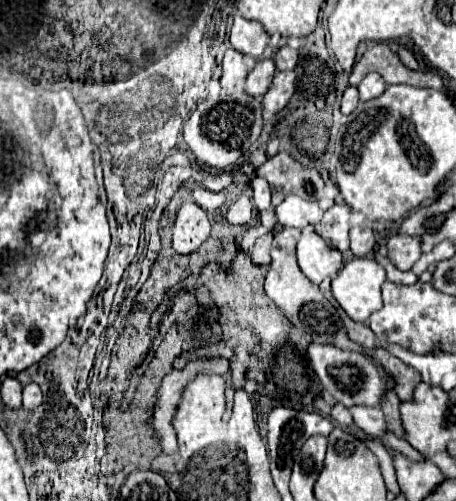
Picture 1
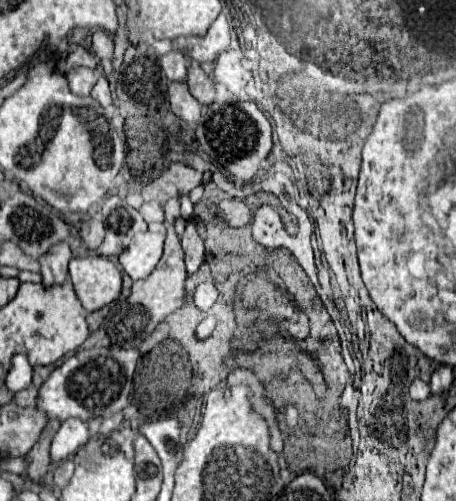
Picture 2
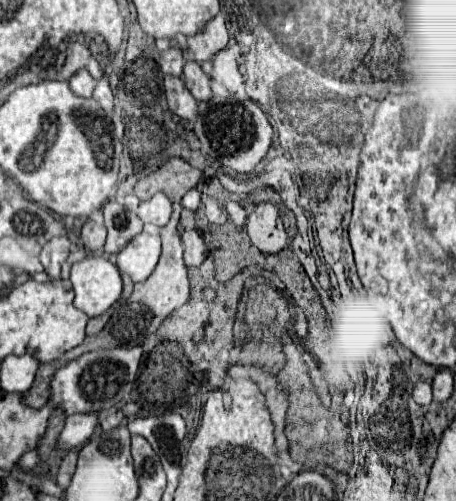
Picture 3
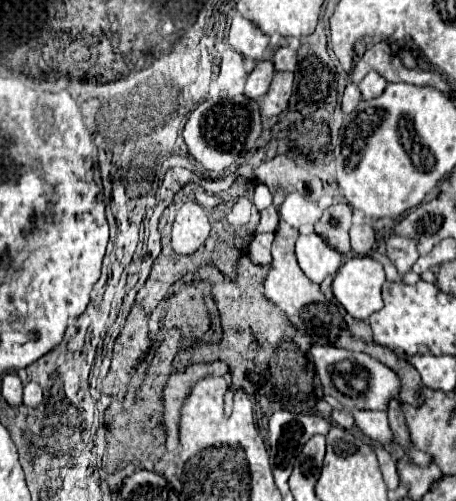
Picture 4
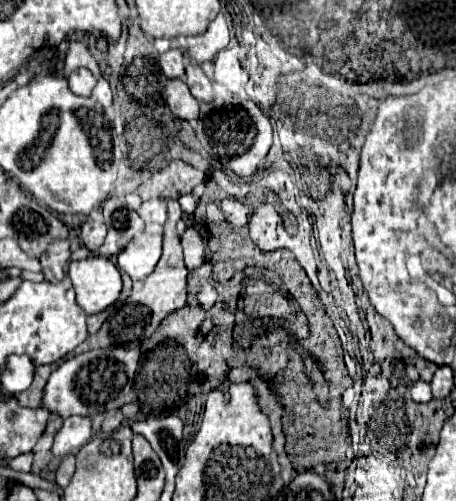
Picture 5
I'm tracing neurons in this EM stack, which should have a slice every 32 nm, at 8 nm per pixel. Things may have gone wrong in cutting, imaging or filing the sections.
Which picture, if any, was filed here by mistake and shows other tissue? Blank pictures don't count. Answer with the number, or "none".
none

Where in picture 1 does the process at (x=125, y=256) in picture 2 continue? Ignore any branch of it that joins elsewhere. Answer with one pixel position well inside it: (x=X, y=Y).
(x=317, y=261)

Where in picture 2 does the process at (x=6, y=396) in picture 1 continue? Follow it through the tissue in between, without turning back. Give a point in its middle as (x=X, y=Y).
(x=440, y=382)

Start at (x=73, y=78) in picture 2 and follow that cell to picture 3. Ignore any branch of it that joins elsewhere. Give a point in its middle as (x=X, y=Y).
(x=83, y=84)

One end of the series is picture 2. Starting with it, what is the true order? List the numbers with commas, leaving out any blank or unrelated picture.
2, 5, 3, 4, 1

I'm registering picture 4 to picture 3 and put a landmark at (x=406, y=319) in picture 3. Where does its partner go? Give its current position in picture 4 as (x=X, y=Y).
(x=49, y=319)

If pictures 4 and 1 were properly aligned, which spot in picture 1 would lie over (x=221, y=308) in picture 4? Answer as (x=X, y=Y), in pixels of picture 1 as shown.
(x=221, y=308)

